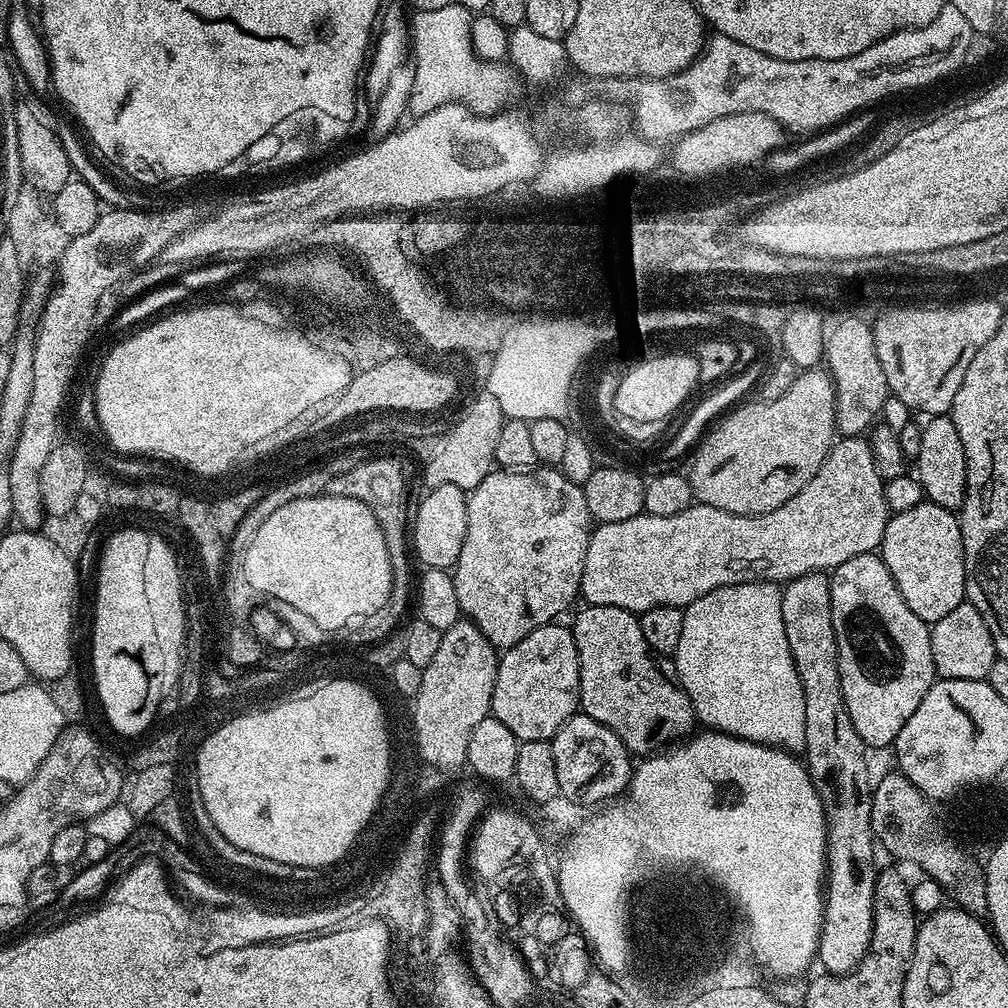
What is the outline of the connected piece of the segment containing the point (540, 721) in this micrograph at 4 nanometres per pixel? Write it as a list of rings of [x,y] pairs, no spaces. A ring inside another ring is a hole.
[[[560,622],[544,624],[538,630],[526,634],[522,642],[512,648],[503,649],[496,665],[491,715],[495,716],[498,722],[502,722],[502,726],[508,727],[516,735],[517,741],[551,740],[562,726],[562,722],[577,715],[579,707],[580,667],[571,627],[564,625],[563,628]]]

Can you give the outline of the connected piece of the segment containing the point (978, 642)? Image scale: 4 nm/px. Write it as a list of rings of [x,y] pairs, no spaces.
[[[967,602],[954,606],[946,618],[931,625],[930,654],[941,680],[987,680],[990,666],[994,666],[998,658],[986,618],[982,618],[976,607]]]

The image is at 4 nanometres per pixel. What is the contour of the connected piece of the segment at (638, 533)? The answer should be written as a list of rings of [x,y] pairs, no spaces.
[[[846,436],[833,443],[822,466],[818,466],[818,474],[814,474],[790,502],[782,502],[782,506],[766,514],[739,516],[694,502],[678,514],[641,514],[626,518],[626,522],[597,523],[588,538],[580,596],[585,605],[618,606],[639,614],[654,610],[654,606],[685,609],[698,598],[710,594],[710,590],[731,584],[763,582],[783,586],[811,572],[835,570],[842,562],[858,558],[858,554],[875,553],[879,549],[890,515],[884,482],[874,462],[871,443],[864,436]]]

